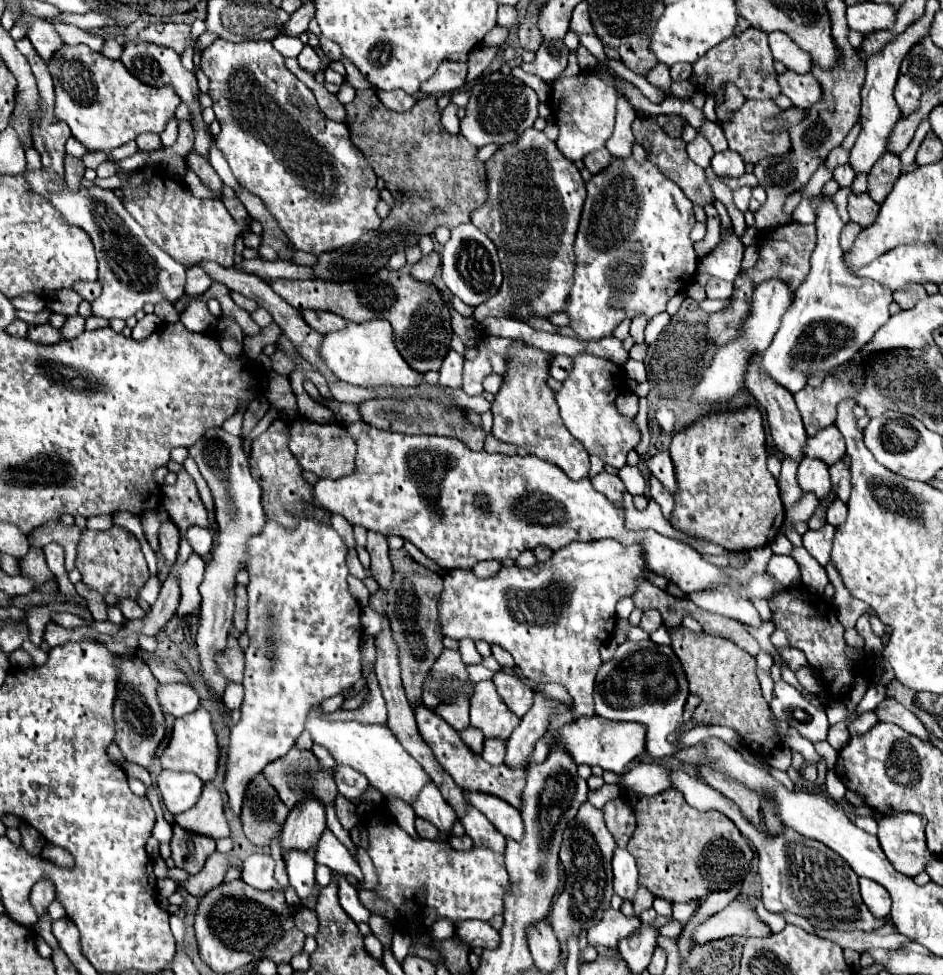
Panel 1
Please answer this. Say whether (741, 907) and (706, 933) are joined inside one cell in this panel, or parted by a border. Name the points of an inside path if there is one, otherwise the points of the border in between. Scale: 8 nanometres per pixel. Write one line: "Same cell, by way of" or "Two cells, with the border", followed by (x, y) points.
Same cell, by way of (724, 924)

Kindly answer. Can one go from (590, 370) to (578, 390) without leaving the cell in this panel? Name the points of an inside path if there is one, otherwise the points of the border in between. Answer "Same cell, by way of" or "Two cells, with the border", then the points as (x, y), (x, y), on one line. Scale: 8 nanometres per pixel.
Same cell, by way of (580, 368)

